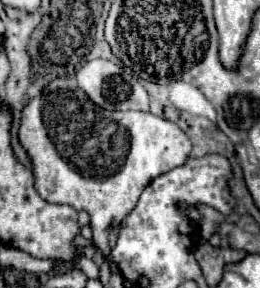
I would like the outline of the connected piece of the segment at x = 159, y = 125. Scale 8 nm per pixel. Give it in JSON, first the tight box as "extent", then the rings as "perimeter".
{"extent":[18,78,192,256],"perimeter":[[[68,78],[52,80],[40,98],[32,98],[22,110],[22,124],[18,134],[22,146],[28,150],[34,166],[34,186],[38,194],[52,204],[68,204],[78,212],[86,210],[90,214],[90,226],[94,232],[96,248],[108,256],[108,230],[120,224],[126,214],[136,206],[144,186],[156,176],[182,166],[192,150],[188,136],[178,124],[154,116],[150,112],[110,112],[98,108],[90,98]]]}

